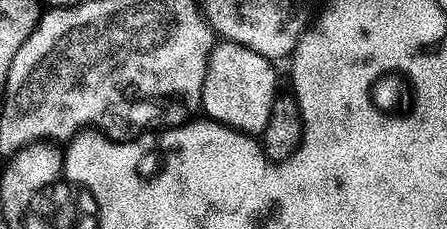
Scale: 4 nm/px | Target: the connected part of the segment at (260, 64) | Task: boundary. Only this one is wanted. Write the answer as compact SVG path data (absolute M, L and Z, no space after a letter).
M222 40L214 44L199 102L200 108L205 108L204 116L240 133L259 135L267 127L267 119L271 119L271 107L279 96L277 73L273 65L270 58L234 41Z

